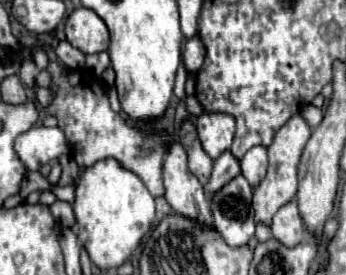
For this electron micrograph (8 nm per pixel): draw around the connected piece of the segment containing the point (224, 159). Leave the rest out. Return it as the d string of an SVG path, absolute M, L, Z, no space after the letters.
M226 150L214 160L214 170L212 170L212 176L210 176L210 182L208 182L206 190L218 192L224 184L228 184L238 174L240 174L240 162L232 156L230 150Z

